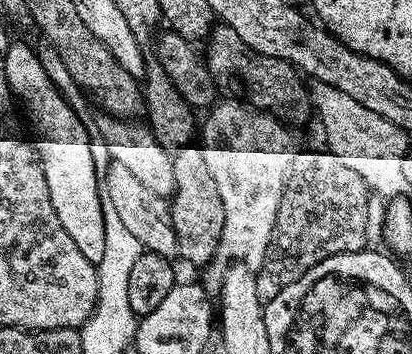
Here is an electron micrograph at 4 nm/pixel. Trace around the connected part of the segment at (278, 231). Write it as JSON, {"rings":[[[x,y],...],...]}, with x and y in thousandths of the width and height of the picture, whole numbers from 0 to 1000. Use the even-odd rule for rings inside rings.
{"rings":[[[801,421],[784,427],[735,427],[714,441],[706,455],[706,480],[697,500],[697,520],[687,537],[682,573],[672,590],[667,644],[658,653],[658,672],[646,689],[648,723],[638,732],[638,766],[648,777],[631,774],[624,797],[624,839],[631,850],[658,845],[687,811],[689,791],[667,777],[697,777],[726,740],[735,749],[777,743],[811,720],[847,715],[850,709],[879,709],[891,686],[891,551],[896,531],[891,514],[847,477],[825,438],[813,438]]]}

